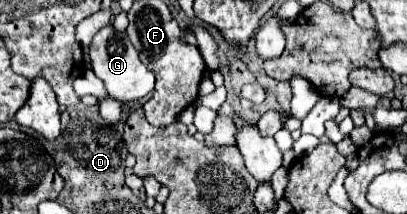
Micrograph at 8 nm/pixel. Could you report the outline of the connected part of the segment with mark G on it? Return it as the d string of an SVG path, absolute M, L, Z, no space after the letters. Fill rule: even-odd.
M111 25L103 27L91 41L89 45L89 57L91 57L91 65L93 65L93 73L103 81L109 97L121 101L121 103L129 103L129 101L137 101L141 97L145 97L153 85L155 85L155 77L153 73L141 63L137 51L133 49L133 45L129 43L125 33L115 33L115 29Z

